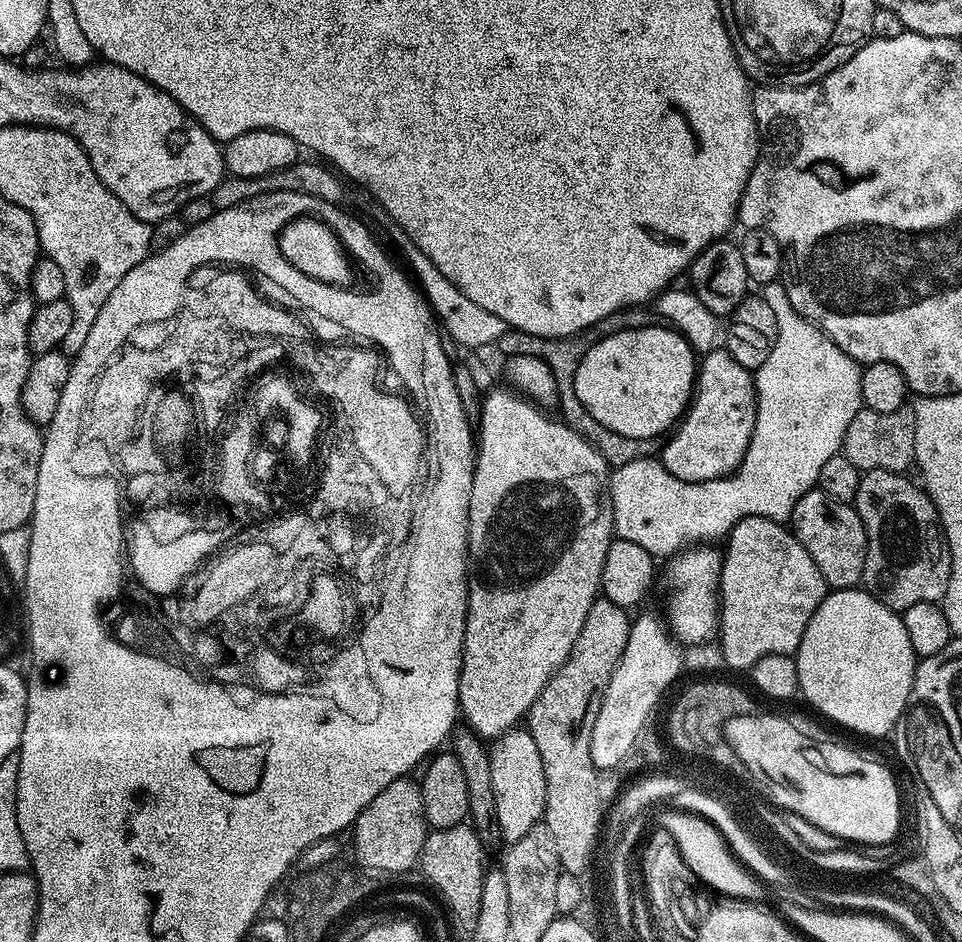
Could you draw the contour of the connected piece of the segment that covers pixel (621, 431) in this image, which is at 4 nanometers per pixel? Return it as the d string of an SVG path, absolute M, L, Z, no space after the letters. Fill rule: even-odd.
M668 326L631 328L615 332L613 336L604 336L598 343L592 344L590 350L586 350L576 371L576 400L614 435L625 436L628 440L648 440L651 436L663 437L685 415L697 379L697 353L692 351L679 332Z

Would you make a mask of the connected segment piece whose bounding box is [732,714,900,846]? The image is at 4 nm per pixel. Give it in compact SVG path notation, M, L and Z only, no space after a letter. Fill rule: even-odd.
M746 716L737 721L737 726L732 731L732 741L738 750L742 750L745 759L749 760L754 778L773 805L785 812L802 814L802 818L814 822L814 826L841 836L846 842L857 840L860 846L886 844L897 839L896 831L900 828L900 792L896 789L895 778L884 772L878 761L867 760L862 753L855 752L852 748L843 748L835 742L823 746L813 744L798 734L791 722L780 716Z

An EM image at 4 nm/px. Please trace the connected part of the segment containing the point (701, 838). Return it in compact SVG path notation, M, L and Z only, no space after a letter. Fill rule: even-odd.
M678 814L666 816L664 824L672 828L676 840L680 842L684 856L686 856L685 865L693 877L700 878L704 883L726 896L742 899L739 901L760 901L758 899L763 896L764 889L766 889L765 883L738 860L715 825L702 816L699 820L694 820L694 818L678 816Z

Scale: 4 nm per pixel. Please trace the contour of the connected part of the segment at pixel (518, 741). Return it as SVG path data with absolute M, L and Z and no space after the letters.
M517 726L510 732L504 732L491 745L488 761L490 762L490 778L496 803L495 827L505 836L505 841L521 840L534 825L544 819L546 806L546 774L542 770L542 758L538 758L538 746L534 746L534 738L523 727Z

